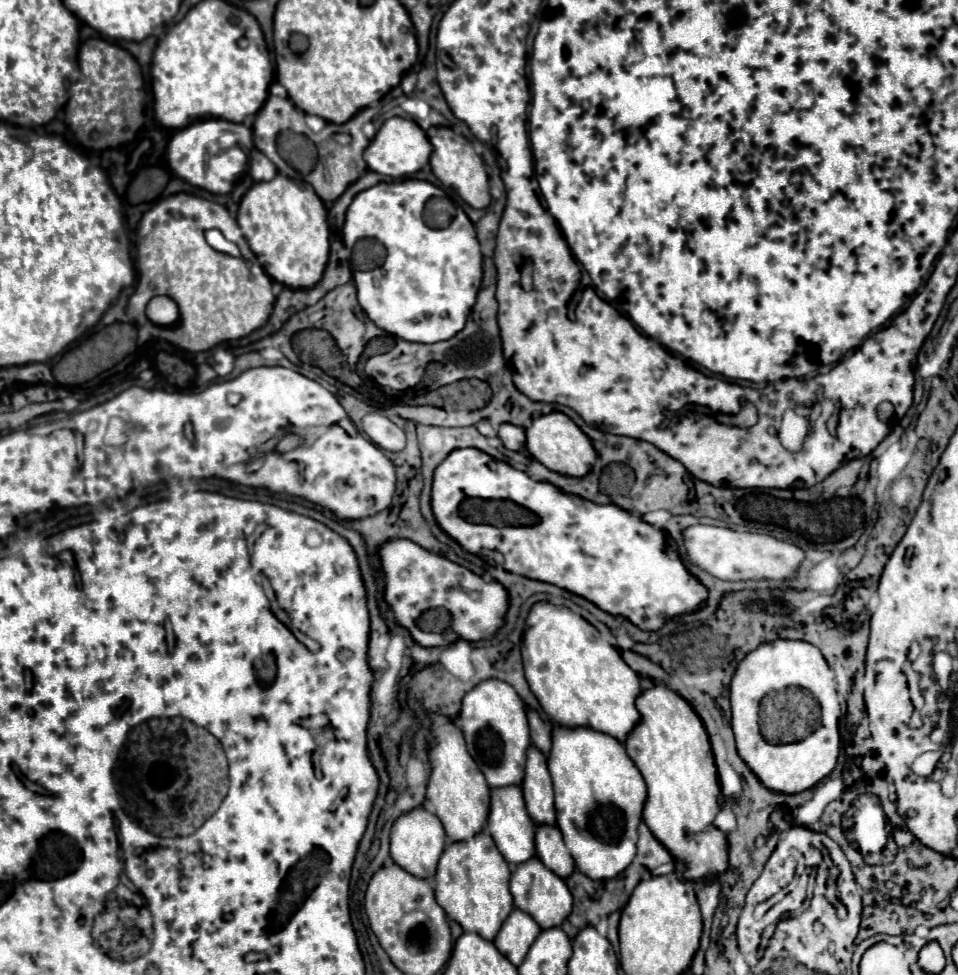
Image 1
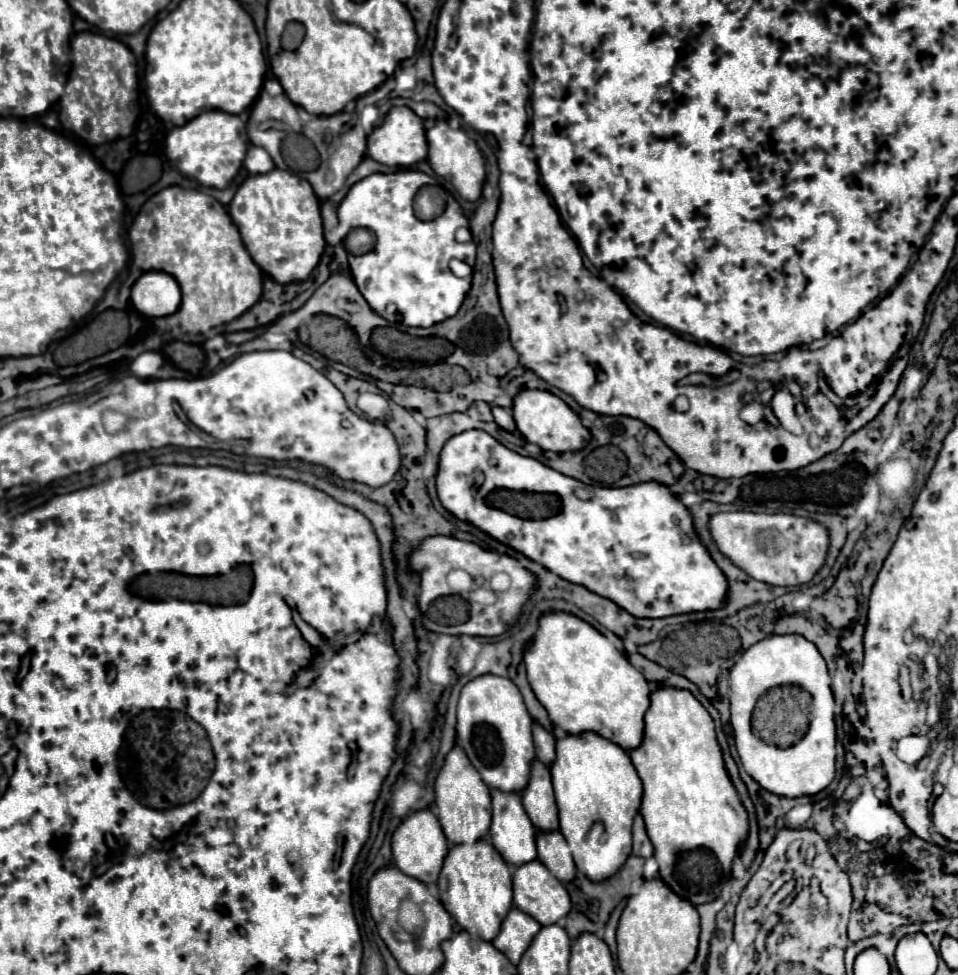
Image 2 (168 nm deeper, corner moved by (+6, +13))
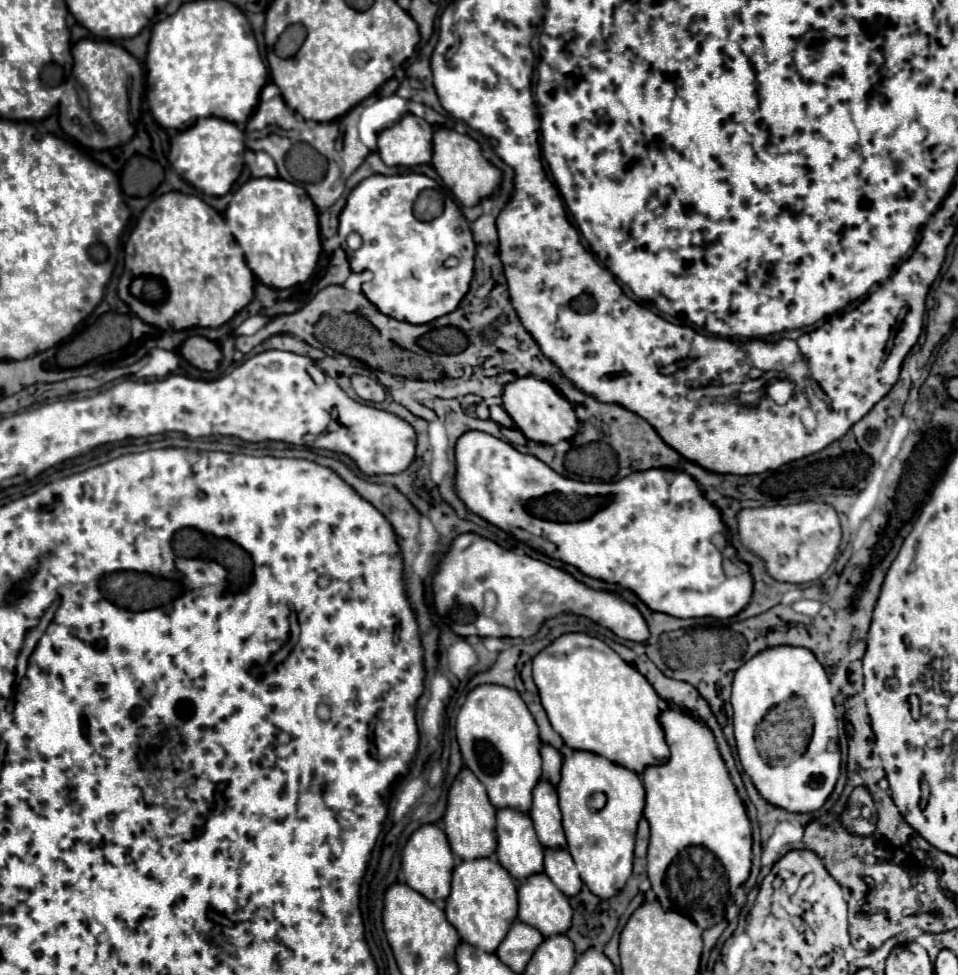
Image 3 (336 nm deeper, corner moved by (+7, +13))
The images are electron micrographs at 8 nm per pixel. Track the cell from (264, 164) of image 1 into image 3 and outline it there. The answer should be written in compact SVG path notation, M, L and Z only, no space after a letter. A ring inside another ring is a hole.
M265 151L257 153L255 165L251 165L251 175L253 177L277 177L277 167L275 167L273 159L269 155L265 155Z

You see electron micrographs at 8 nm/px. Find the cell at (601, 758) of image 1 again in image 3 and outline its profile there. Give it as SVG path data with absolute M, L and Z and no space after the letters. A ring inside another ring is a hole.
M573 751L563 761L557 793L567 835L567 849L581 873L583 883L601 899L617 895L625 887L633 869L635 833L645 807L645 789L639 775L607 761L601 755ZM593 793L605 793L607 797L605 807L599 811L589 805Z

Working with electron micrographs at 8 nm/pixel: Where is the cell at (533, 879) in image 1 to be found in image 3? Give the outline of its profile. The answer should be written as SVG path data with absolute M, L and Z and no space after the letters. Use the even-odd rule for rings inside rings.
M531 875L519 887L519 921L541 931L543 937L561 935L571 927L573 909L545 875Z

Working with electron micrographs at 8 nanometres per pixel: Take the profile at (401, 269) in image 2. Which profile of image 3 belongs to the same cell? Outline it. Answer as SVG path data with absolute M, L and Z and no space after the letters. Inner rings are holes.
M371 175L349 193L338 226L341 239L353 231L363 239L359 249L347 249L347 257L355 273L365 269L373 273L373 279L363 283L365 297L381 313L415 325L431 323L455 311L469 289L474 272L475 241L469 221L452 196L446 198L443 213L437 219L415 219L413 203L417 195L429 187L437 187L437 183L427 175ZM449 257L455 257L459 263L455 267L445 267Z

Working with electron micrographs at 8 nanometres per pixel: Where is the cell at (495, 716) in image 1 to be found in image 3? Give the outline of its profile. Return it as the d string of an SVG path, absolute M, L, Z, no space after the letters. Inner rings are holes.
M497 685L475 687L467 695L467 701L457 715L455 731L457 731L463 763L485 785L493 807L495 809L513 807L515 811L529 813L529 803L533 801L533 787L541 779L541 755L539 755L541 739L539 739L537 723L529 713L527 705L523 703L523 699L517 695L517 691L509 691L509 687L497 687Z

